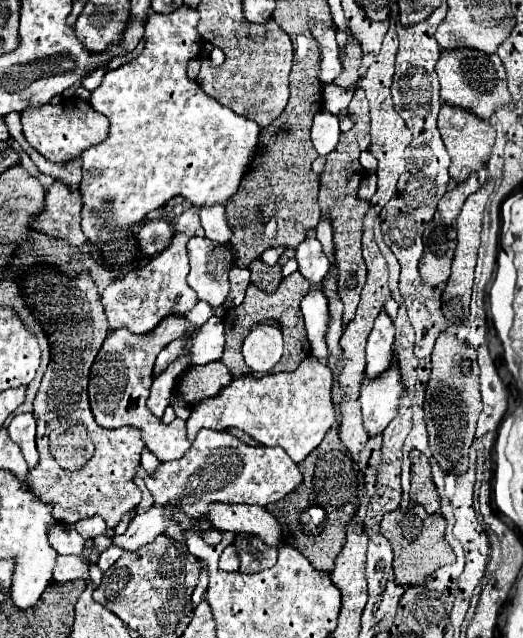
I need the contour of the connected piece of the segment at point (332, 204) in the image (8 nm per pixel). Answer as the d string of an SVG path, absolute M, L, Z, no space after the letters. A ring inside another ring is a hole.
M361 88L355 90L355 96L349 104L349 114L357 116L355 126L349 132L343 132L339 138L339 144L333 152L329 152L325 170L321 174L321 192L319 192L319 206L321 214L331 218L333 232L335 232L335 252L337 252L337 270L339 270L339 296L345 304L345 314L343 322L349 324L355 316L357 304L359 304L359 294L365 284L365 262L361 256L361 224L363 216L369 210L369 202L363 202L357 198L357 188L363 180L363 168L359 164L359 154L369 148L371 138L369 138L369 102L365 98L365 92ZM351 266L357 266L357 272L351 272Z

